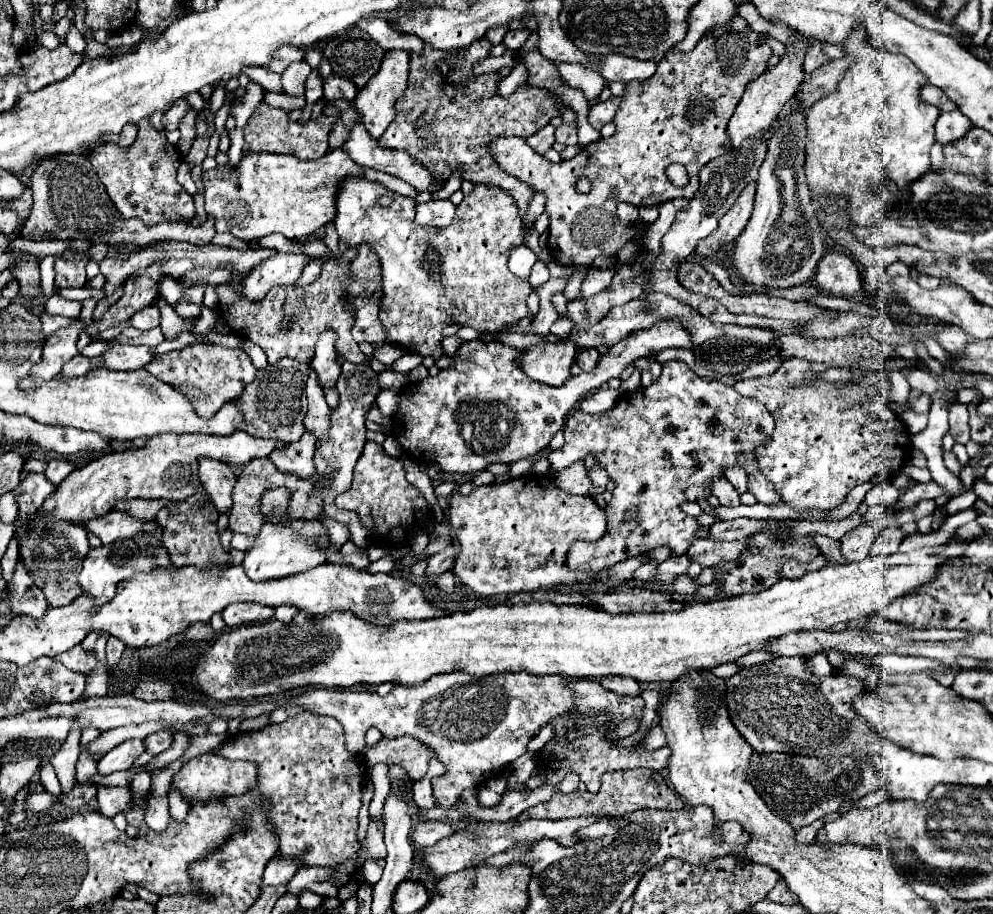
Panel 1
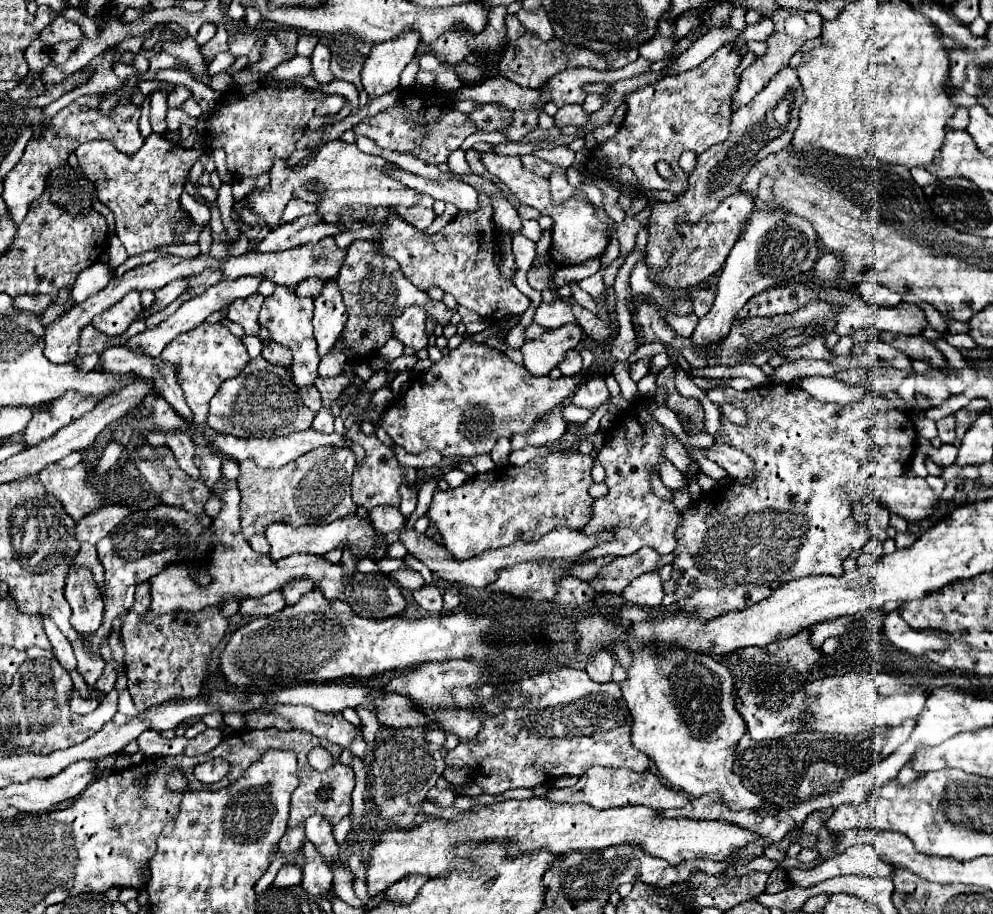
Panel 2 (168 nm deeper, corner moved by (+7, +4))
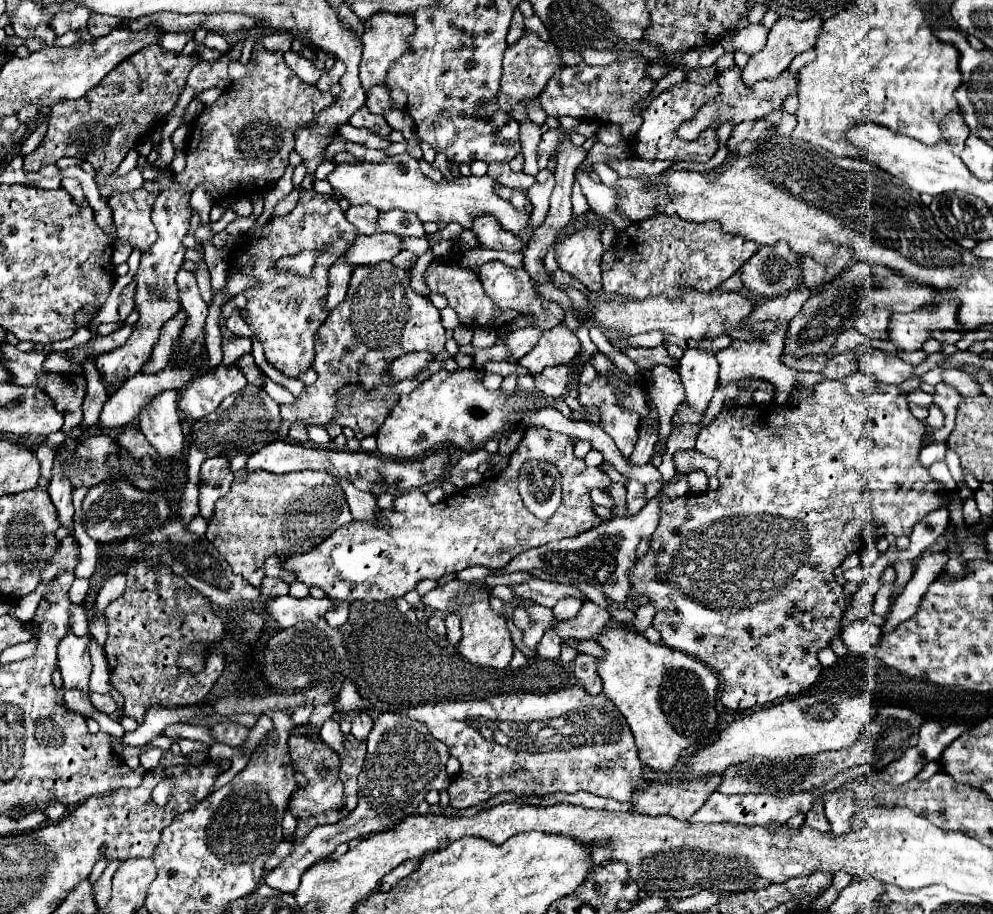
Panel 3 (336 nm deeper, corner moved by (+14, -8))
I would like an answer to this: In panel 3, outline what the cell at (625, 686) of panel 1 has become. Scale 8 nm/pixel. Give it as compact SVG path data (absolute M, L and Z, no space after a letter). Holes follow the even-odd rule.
M579 653L575 657L575 677L583 683L583 687L591 693L591 695L599 695L603 689L601 677L597 675L597 661L593 655L583 655Z

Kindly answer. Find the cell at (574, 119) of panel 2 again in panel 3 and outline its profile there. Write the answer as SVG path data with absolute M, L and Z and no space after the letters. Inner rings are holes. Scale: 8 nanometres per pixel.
M549 129L547 133L543 133L541 143L537 147L537 159L539 159L539 169L547 167L549 155L555 153L555 147L559 143L559 129Z

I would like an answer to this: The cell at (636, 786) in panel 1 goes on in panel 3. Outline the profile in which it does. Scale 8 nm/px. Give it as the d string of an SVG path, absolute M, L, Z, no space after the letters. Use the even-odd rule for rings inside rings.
M707 775L693 781L651 785L649 789L633 791L631 803L635 813L643 815L671 815L675 819L689 819L721 785L721 775Z

